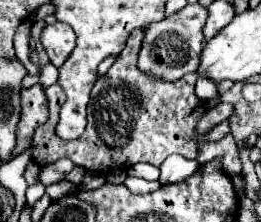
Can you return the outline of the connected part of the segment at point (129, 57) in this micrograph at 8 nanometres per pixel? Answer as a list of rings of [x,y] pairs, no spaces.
[[[134,29],[116,63],[96,81],[88,105],[88,127],[80,139],[62,141],[54,133],[58,123],[56,103],[62,103],[62,89],[54,85],[46,89],[48,103],[52,105],[50,119],[34,131],[36,147],[32,159],[36,163],[54,163],[62,157],[68,157],[74,161],[74,165],[80,165],[86,171],[106,175],[112,169],[128,169],[140,161],[162,165],[162,161],[172,153],[196,159],[198,147],[202,143],[220,141],[230,133],[228,121],[214,125],[206,133],[198,133],[198,123],[208,111],[208,101],[194,93],[192,83],[154,79],[138,69],[138,53],[142,49],[144,33],[146,29]]]

